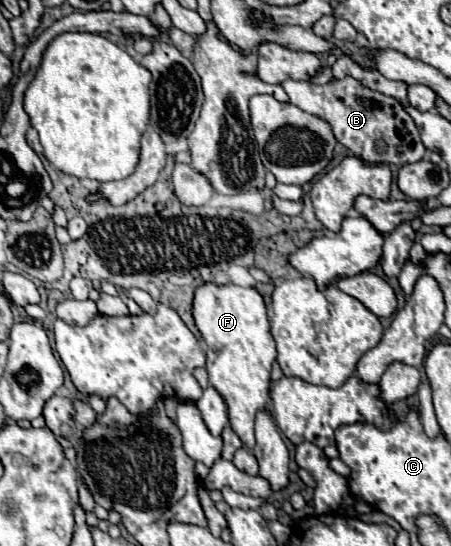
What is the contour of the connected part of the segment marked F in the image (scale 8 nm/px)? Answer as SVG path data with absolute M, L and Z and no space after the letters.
M205 282L197 286L193 296L193 320L207 344L205 368L209 372L209 384L225 398L231 428L247 448L253 448L255 414L269 404L269 376L277 358L275 342L269 334L265 300L251 286Z

